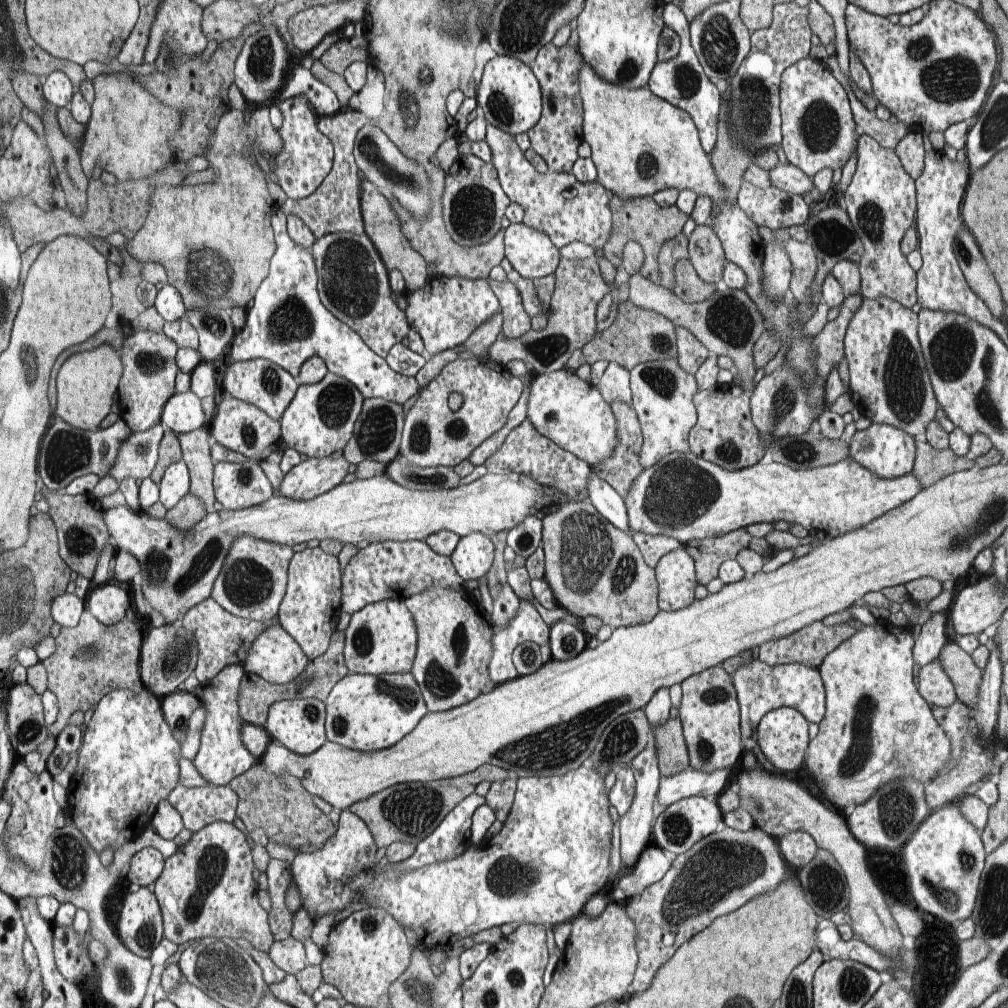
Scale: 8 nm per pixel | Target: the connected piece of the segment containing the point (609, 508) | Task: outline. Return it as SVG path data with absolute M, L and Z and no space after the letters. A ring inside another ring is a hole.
M595 472L589 477L588 499L607 517L616 528L630 534L628 515L624 499L608 482L601 480Z

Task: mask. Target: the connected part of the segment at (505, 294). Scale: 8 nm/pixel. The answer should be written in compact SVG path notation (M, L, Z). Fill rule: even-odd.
M488 278L487 282L494 290L495 296L499 298L499 306L502 310L501 318L503 319L501 331L506 339L516 339L531 330L531 318L523 308L516 286L508 280L497 282Z

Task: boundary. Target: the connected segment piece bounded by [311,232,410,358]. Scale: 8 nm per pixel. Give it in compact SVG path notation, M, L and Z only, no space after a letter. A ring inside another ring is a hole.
M332 232L316 239L311 250L318 274L317 289L326 310L355 329L372 352L386 358L391 348L402 342L400 338L410 332L410 326L404 310L390 298L391 280L374 242L366 233Z

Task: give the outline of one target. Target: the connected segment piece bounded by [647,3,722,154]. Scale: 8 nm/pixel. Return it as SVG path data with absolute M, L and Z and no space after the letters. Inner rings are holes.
M672 3L667 4L663 13L663 20L668 28L679 37L679 54L669 62L658 63L651 73L650 83L647 87L655 96L666 100L677 108L686 110L694 118L696 129L699 130L699 140L706 152L712 153L716 144L716 124L718 124L718 112L722 106L722 98L718 88L708 80L702 66L694 53L689 38L689 22L684 17L683 10Z

